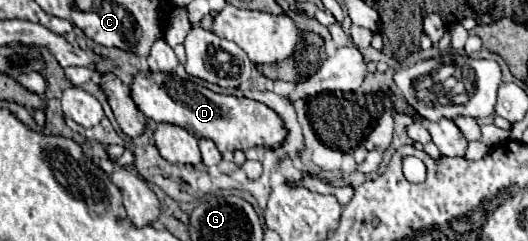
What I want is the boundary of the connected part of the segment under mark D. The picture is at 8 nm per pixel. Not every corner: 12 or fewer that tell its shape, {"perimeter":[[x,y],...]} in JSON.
{"perimeter":[[136,73],[130,95],[220,153],[278,147],[266,105],[174,73]]}

